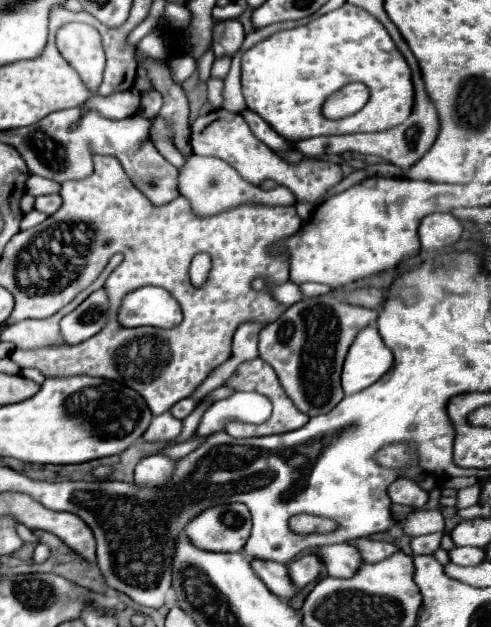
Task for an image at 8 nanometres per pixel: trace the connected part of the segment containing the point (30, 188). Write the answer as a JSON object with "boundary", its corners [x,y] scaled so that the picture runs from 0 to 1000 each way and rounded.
{"boundary":[[[61,281],[57,293],[53,293],[53,306],[65,313],[86,313],[86,309],[118,309],[122,306],[122,293],[106,290],[98,284],[86,281]]]}

